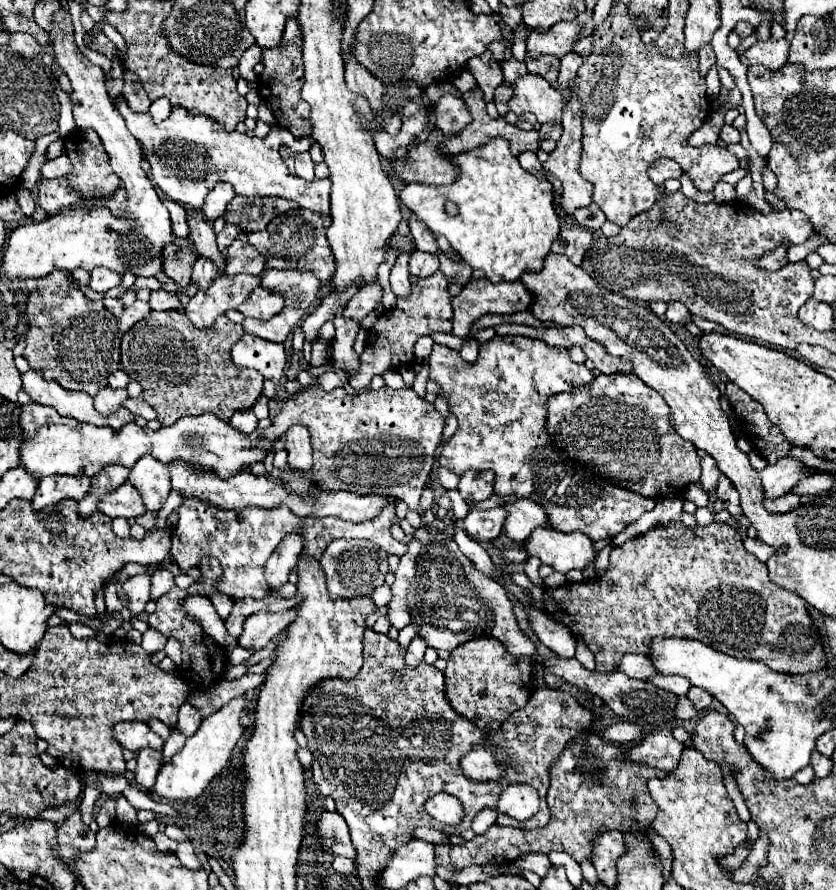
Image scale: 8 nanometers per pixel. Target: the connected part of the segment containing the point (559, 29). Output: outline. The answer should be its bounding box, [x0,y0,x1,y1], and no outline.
[526,21,582,59]

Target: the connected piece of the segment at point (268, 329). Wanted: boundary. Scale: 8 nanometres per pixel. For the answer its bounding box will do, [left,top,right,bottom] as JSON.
[242,307,306,343]

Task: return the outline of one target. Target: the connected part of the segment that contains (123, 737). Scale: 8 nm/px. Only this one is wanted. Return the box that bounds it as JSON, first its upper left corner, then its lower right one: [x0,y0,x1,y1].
[114,721,164,753]

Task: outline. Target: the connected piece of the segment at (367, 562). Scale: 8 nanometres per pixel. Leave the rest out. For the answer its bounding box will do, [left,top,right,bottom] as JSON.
[320,539,388,599]

